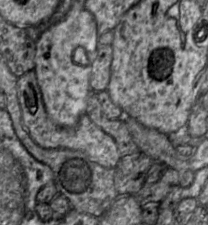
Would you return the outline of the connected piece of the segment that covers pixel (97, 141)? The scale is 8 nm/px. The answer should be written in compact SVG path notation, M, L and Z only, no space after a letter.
M31 70L18 78L18 100L22 112L22 120L31 138L46 149L71 149L81 151L99 165L114 169L121 159L121 154L114 139L96 126L85 113L73 127L63 127L52 122L46 112L41 89L36 73Z

